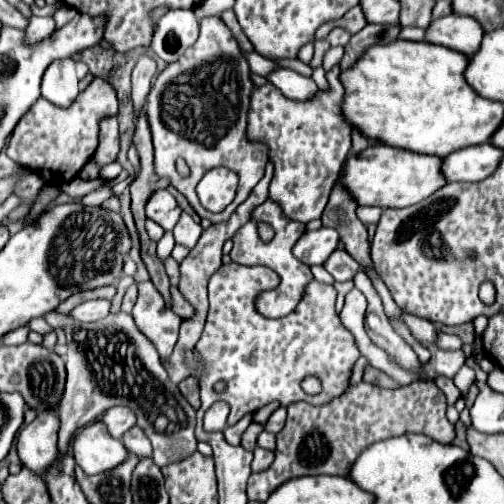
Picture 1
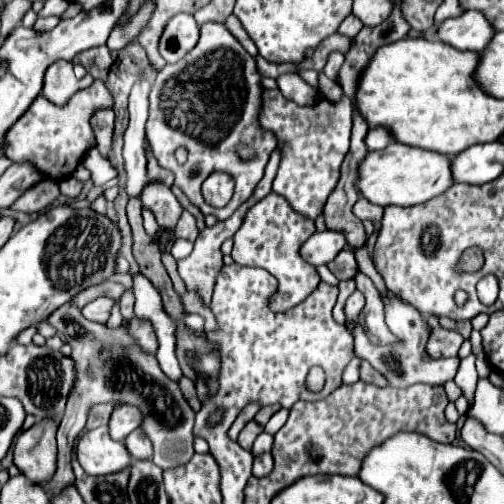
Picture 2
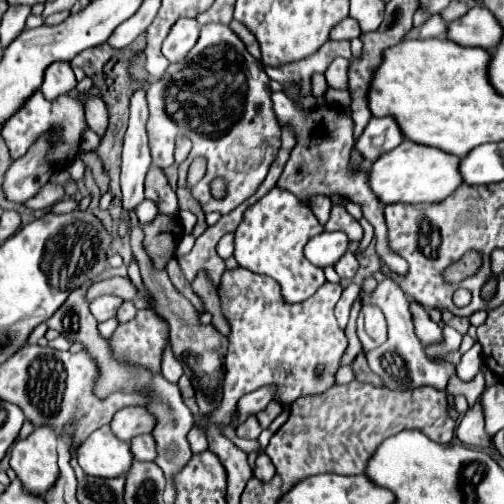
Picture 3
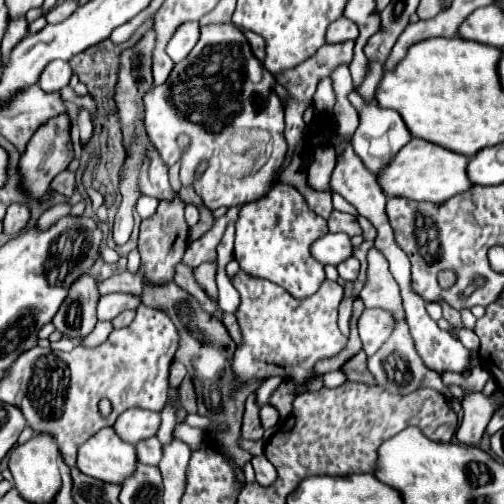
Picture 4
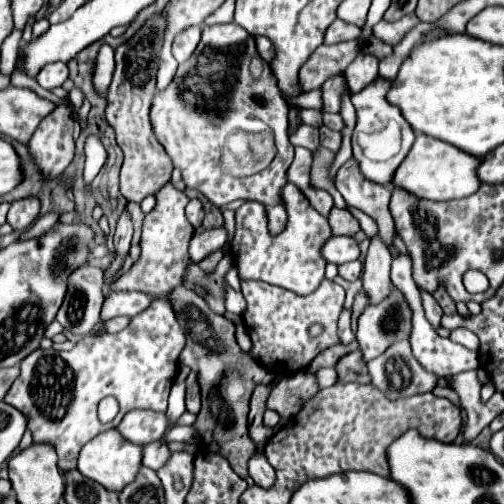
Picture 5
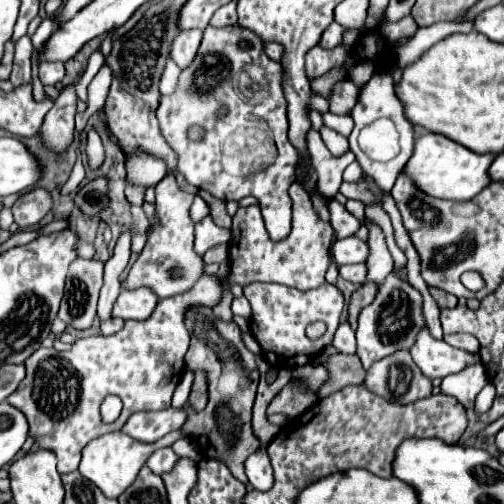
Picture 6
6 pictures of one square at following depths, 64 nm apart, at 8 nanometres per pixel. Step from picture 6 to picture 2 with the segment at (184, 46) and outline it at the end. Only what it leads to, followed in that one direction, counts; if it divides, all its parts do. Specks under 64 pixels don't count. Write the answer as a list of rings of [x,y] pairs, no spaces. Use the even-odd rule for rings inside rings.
[[[180,12],[172,16],[172,20],[168,20],[168,24],[164,26],[158,52],[166,62],[174,64],[194,48],[196,40],[198,40],[198,24],[194,16]]]

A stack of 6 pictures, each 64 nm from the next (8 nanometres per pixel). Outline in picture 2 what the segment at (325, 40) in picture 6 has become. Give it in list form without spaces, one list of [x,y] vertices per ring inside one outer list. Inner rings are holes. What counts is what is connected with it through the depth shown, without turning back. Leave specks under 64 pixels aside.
[[[348,14],[344,20],[342,20],[342,24],[340,24],[340,28],[338,28],[338,32],[340,34],[344,34],[344,36],[350,36],[350,38],[354,38],[360,30],[362,30],[362,20],[360,18],[356,18],[354,14]]]

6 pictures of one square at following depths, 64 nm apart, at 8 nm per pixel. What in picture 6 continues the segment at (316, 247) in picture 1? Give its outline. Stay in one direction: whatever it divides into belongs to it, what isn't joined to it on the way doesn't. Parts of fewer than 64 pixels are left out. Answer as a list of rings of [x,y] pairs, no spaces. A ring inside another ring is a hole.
[[[356,236],[352,238],[340,238],[330,246],[330,258],[342,266],[342,264],[358,264],[366,262],[368,258],[368,244],[358,240]]]

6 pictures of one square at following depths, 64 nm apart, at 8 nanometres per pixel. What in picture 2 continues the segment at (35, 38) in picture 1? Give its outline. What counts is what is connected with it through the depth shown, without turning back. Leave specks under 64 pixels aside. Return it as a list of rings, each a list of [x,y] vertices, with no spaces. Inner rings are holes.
[[[58,16],[38,18],[38,20],[34,22],[34,30],[36,30],[36,32],[48,32],[48,30],[52,30],[52,28],[54,28],[58,22],[60,22],[60,18],[58,18]]]

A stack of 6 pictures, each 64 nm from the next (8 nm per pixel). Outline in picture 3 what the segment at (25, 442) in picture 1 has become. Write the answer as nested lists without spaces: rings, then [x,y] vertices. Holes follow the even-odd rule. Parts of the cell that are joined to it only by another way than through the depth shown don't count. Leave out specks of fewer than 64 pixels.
[[[36,426],[30,436],[12,446],[10,466],[32,494],[44,496],[58,478],[56,432],[48,426]]]

